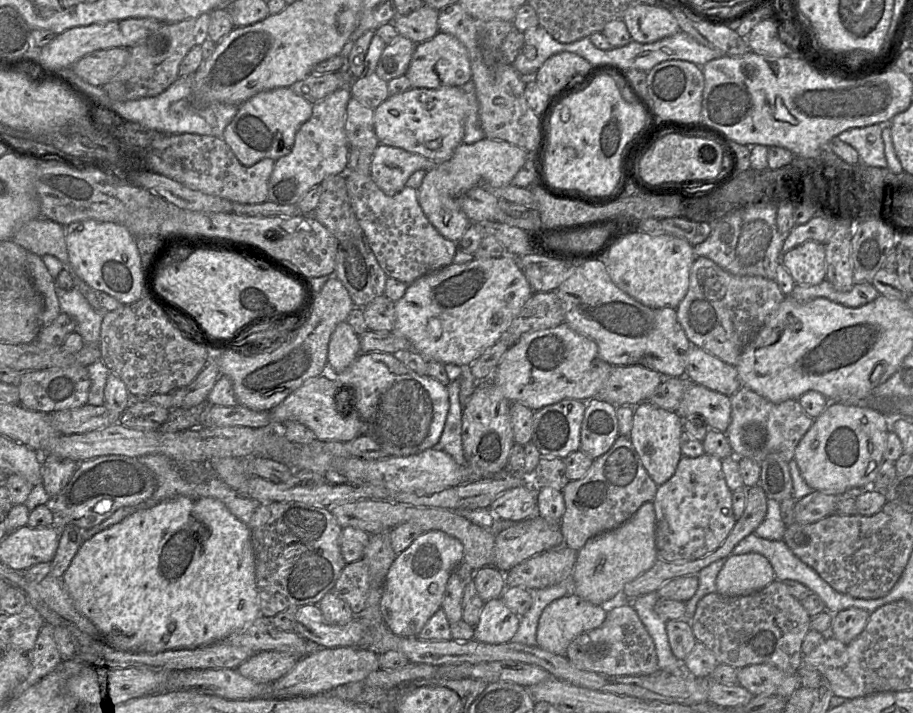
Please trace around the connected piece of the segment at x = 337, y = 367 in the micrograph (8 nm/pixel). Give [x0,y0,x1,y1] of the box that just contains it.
[327,321,360,373]

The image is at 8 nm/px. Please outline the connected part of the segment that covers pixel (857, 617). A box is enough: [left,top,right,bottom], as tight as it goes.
[827,608,870,644]

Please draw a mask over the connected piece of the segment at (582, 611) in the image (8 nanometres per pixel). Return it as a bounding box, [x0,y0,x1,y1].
[536,594,607,655]

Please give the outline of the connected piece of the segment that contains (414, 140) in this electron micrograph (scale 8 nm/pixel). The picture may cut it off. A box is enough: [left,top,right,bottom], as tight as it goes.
[374,87,468,163]

